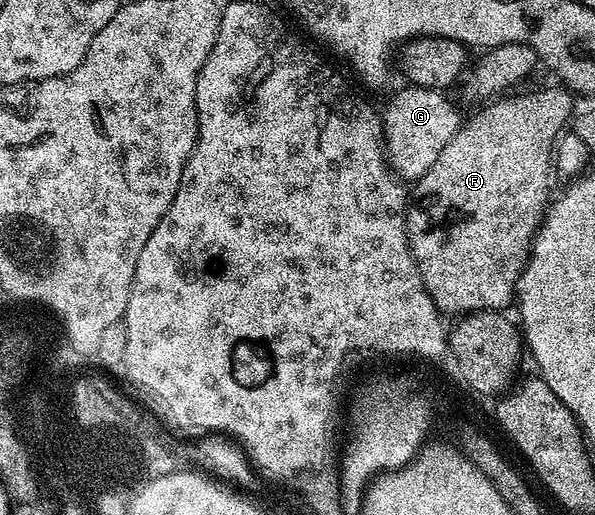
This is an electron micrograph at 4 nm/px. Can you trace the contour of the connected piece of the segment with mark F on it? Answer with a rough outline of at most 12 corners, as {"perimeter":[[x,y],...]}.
{"perimeter":[[560,84],[462,121],[407,210],[442,315],[514,301],[575,114]]}

